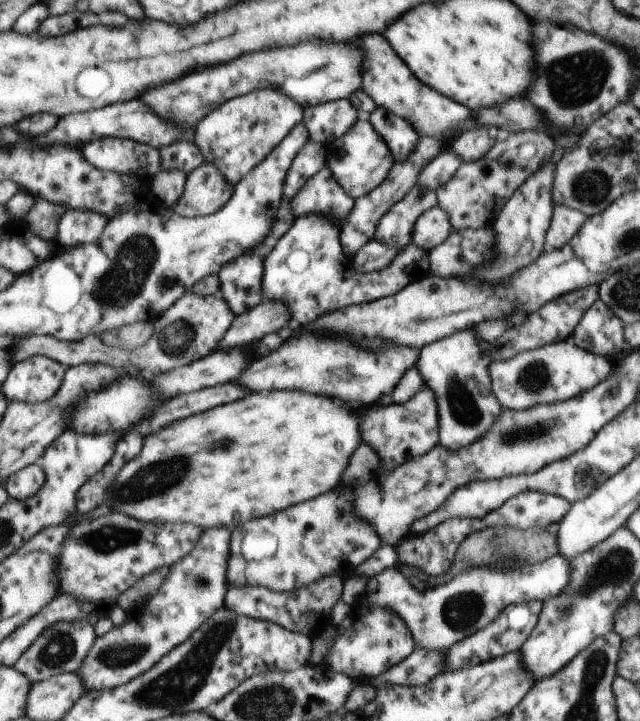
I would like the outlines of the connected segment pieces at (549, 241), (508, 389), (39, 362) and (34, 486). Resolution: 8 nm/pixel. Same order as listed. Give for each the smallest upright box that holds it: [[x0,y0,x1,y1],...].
[[544,205,588,252],[488,337,614,411],[1,356,67,404],[6,464,48,500]]

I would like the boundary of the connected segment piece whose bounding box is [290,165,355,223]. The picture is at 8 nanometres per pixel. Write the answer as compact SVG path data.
M325 165L320 172L310 177L300 194L296 194L290 202L296 218L320 214L330 220L340 220L341 223L350 214L355 199L342 188L332 170Z

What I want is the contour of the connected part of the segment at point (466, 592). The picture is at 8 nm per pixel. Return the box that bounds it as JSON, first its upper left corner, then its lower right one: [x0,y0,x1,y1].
[363,554,570,651]

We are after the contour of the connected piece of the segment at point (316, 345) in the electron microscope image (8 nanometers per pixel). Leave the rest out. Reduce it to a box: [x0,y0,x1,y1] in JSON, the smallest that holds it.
[235,332,420,404]

